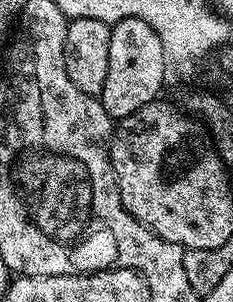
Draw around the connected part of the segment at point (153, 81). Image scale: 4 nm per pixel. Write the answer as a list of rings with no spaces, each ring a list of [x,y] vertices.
[[[126,18],[111,26],[109,36],[109,73],[105,75],[105,88],[101,101],[105,112],[112,120],[118,120],[145,108],[145,104],[156,101],[163,90],[163,77],[167,74],[169,59],[163,53],[163,45],[145,24],[145,20]]]

